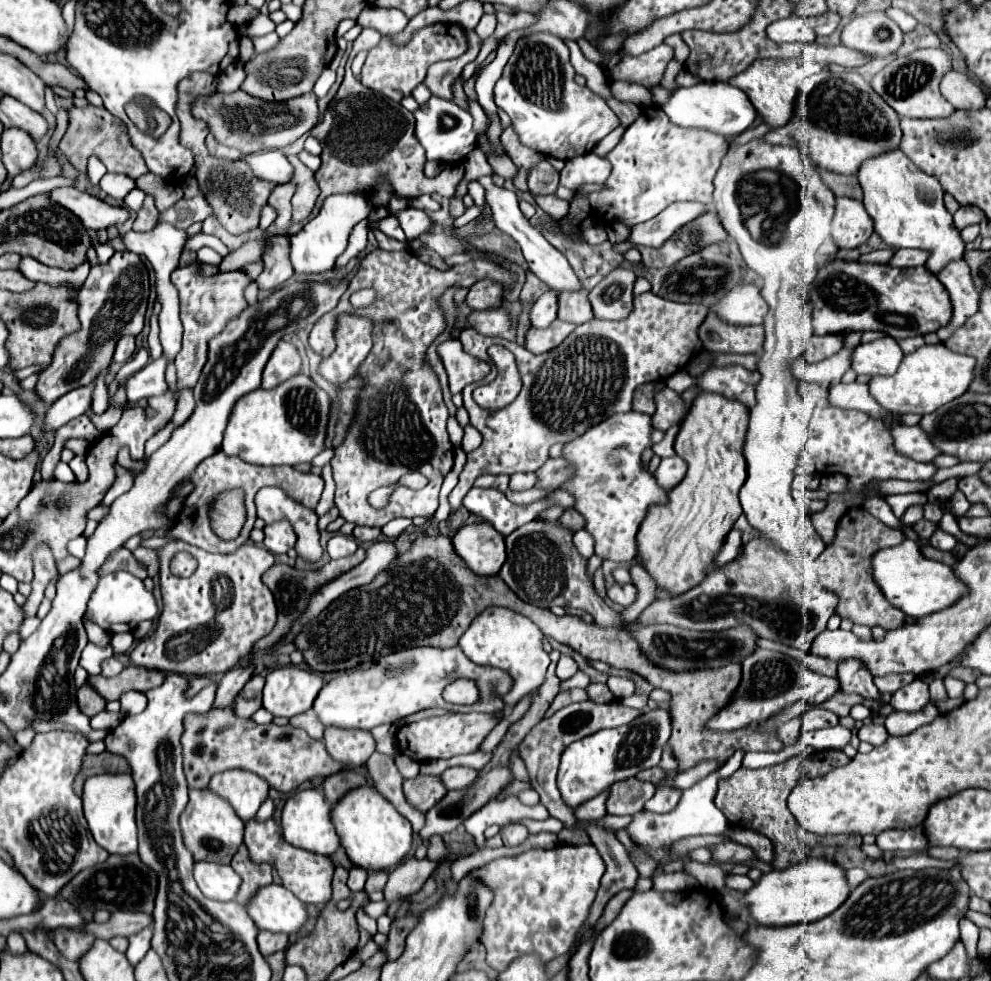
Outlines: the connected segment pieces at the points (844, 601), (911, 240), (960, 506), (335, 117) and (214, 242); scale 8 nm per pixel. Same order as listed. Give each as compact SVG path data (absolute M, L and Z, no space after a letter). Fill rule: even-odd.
M852 508L840 518L832 546L818 556L818 582L822 584L822 588L828 588L838 596L838 604L834 608L836 616L848 618L854 624L864 624L870 628L882 626L884 630L892 630L904 624L904 614L894 606L890 606L882 596L880 588L872 582L872 568L870 568L870 558L880 548L896 546L902 542L902 538L904 538L902 530L882 524L878 518L870 516L864 508Z
M900 148L864 160L858 168L858 182L864 192L862 204L874 220L874 230L890 248L928 250L930 258L926 268L930 272L938 272L950 260L962 258L964 242L952 224L952 214L944 208L944 192L940 182L916 168Z
M958 490L958 492L954 492L954 496L952 496L952 506L954 506L954 516L956 516L956 518L962 518L962 516L968 512L970 502L968 502L966 496Z
M346 64L346 76L340 90L330 100L322 122L318 122L310 136L322 144L322 166L316 172L320 184L320 196L314 212L320 210L324 198L342 192L366 192L374 188L380 174L386 174L396 194L416 198L422 194L452 196L458 180L464 178L464 166L454 164L444 168L438 176L428 178L424 174L424 148L414 138L414 116L402 104L366 88L354 78L350 64ZM390 138L390 140L388 140Z
M199 232L190 238L183 250L196 252L204 246L209 246L218 251L222 257L226 257L230 254L228 248L218 238L202 232Z

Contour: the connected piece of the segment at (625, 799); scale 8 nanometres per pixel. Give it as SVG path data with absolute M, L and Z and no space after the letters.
M636 778L620 780L618 784L612 784L608 800L606 800L606 812L608 814L632 814L640 812L644 808L644 802L654 796L656 788L650 782L642 782Z

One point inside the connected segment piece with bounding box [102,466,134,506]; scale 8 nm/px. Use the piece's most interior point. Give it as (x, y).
(122, 482)

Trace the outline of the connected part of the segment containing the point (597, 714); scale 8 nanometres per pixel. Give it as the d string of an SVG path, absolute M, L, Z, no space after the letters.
M592 700L586 702L576 702L570 704L562 710L558 710L552 718L538 722L528 736L522 740L520 746L520 758L526 764L528 776L530 776L530 786L540 794L540 802L546 806L546 810L550 812L552 818L558 818L566 824L566 828L574 828L576 818L574 818L574 810L568 808L564 804L564 800L560 798L558 786L556 786L556 772L558 772L558 764L560 764L560 756L566 750L566 746L570 746L576 740L582 740L598 730L604 728L614 728L614 726L622 726L632 722L636 716L640 716L642 710L634 710L634 708L626 708L620 702L610 702L610 704L596 704Z

